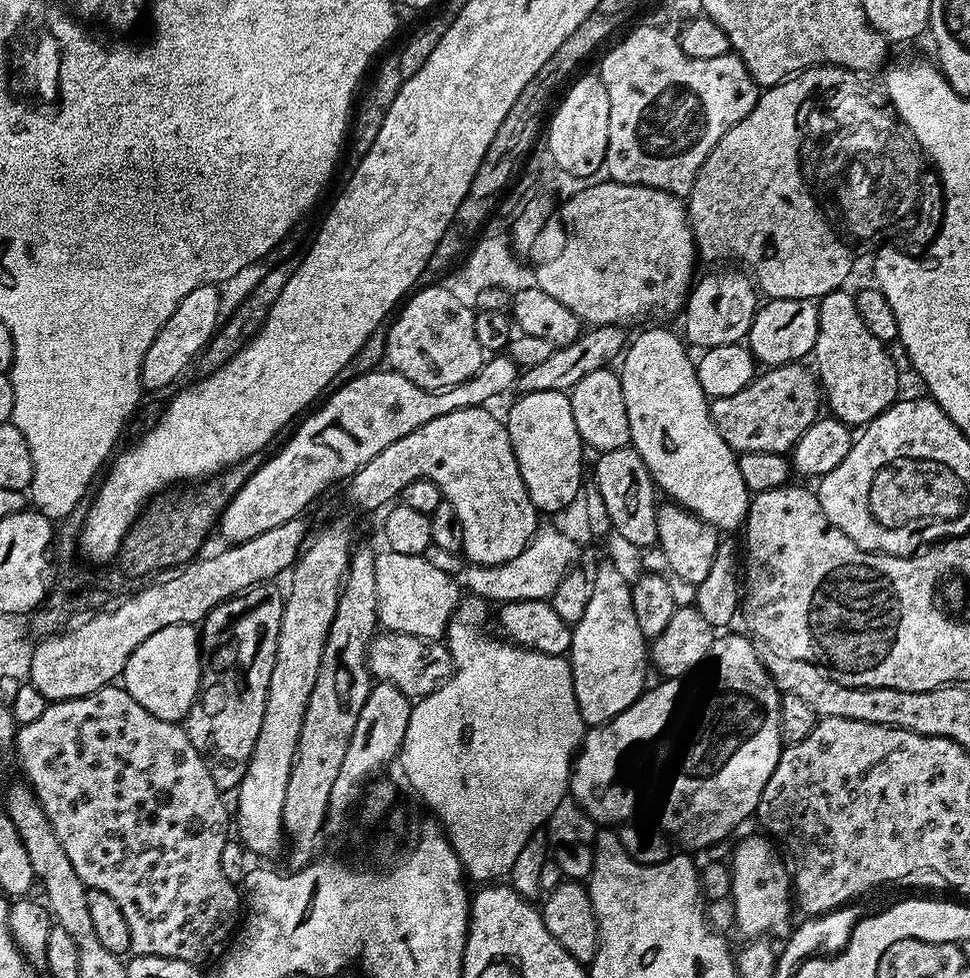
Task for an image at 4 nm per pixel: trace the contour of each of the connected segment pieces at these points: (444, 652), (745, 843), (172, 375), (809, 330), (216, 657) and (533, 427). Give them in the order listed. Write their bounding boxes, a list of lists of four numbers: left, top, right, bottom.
[[368,631,452,701],[730,835,794,938],[140,284,222,389],[746,300,818,366],[182,582,285,790],[506,390,586,513]]

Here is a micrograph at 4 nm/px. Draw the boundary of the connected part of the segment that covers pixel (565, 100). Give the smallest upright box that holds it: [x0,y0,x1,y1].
[548,75,610,176]

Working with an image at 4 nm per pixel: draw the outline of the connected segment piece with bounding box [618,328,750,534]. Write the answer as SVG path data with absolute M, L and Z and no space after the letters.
M648 328L633 340L631 337L622 353L618 375L622 382L622 398L626 398L626 418L630 418L630 444L642 462L646 462L657 489L663 495L665 492L668 495L665 497L671 503L680 504L687 512L693 512L721 533L732 534L748 517L750 493L746 482L742 482L737 453L733 452L714 426L710 400L696 377L693 357L688 357L689 349L685 341L677 333L676 336L668 328Z

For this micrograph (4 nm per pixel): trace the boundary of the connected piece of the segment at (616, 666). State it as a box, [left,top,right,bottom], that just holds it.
[570,560,650,726]

